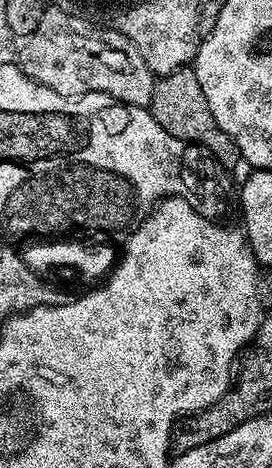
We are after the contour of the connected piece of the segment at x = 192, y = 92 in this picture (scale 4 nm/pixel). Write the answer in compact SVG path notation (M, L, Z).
M185 68L163 75L154 88L150 109L154 120L158 120L158 124L162 124L162 128L170 132L170 136L183 142L193 142L203 150L210 151L220 166L233 168L232 166L241 165L238 144L234 144L234 140L230 140L230 136L222 132L222 124L214 120L214 112L210 112L210 103L202 93L202 84L198 84L195 69Z

